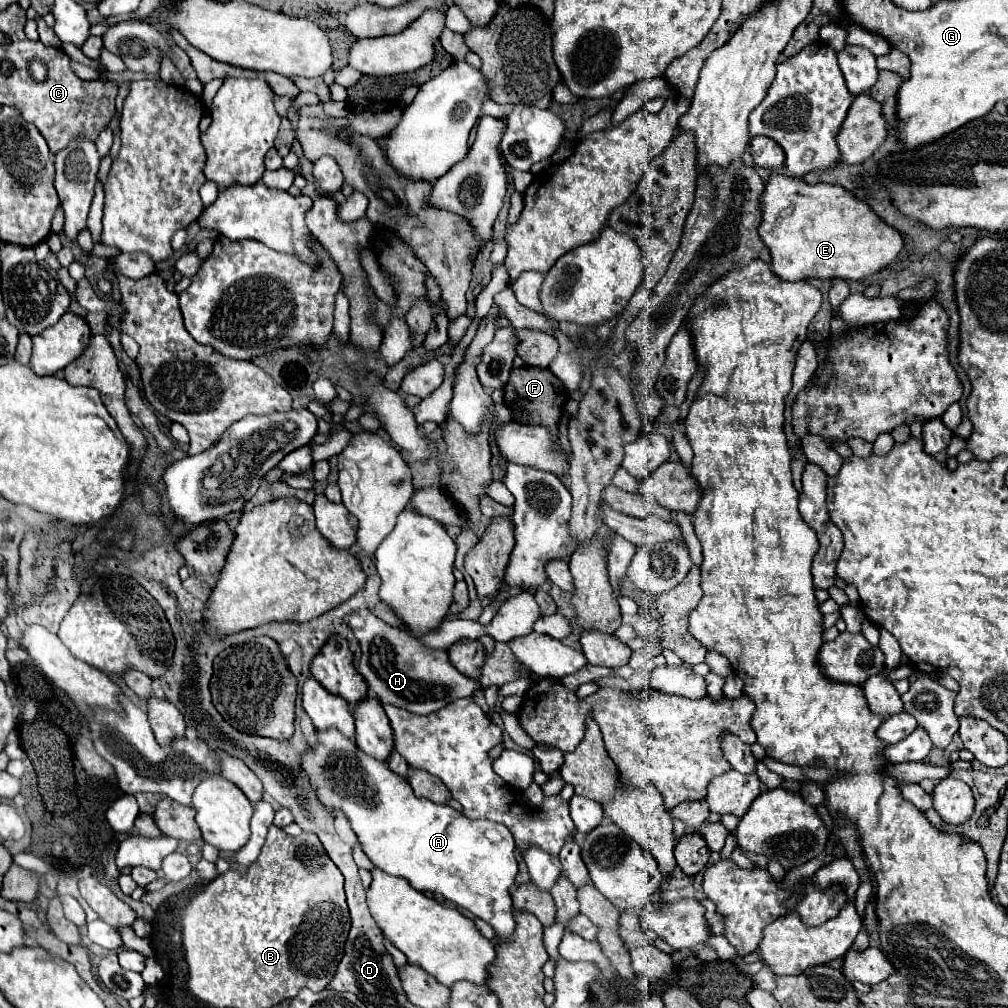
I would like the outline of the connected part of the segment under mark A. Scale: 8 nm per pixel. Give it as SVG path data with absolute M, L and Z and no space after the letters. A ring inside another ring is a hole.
M316 730L316 740L318 742L302 754L304 772L308 774L312 788L316 788L320 804L326 806L332 816L342 812L348 818L364 854L372 860L372 864L386 874L406 878L410 886L420 892L440 894L456 906L470 910L476 918L488 922L496 930L498 938L508 940L516 926L510 898L510 886L514 884L518 872L512 832L504 824L492 820L470 820L450 806L440 806L414 796L408 778L392 772L386 762L364 754L354 740L344 738L340 730Z

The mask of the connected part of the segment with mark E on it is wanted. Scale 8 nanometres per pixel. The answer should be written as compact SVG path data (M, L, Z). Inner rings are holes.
M774 172L760 194L760 210L762 222L758 226L758 234L770 250L772 272L784 280L830 280L836 276L844 280L862 280L890 264L904 246L902 236L894 228L886 226L864 200L856 198L854 192L838 184L808 184L802 178Z

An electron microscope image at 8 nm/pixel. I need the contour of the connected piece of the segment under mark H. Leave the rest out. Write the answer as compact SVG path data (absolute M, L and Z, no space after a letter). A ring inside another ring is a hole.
M358 610L358 614L364 618L364 626L354 628L354 636L362 646L358 672L368 682L370 694L382 704L388 702L414 714L432 714L482 688L480 680L472 680L452 666L446 650L428 650L428 646L420 646L420 642L416 642L416 638L412 638L406 630L386 624L370 610Z

